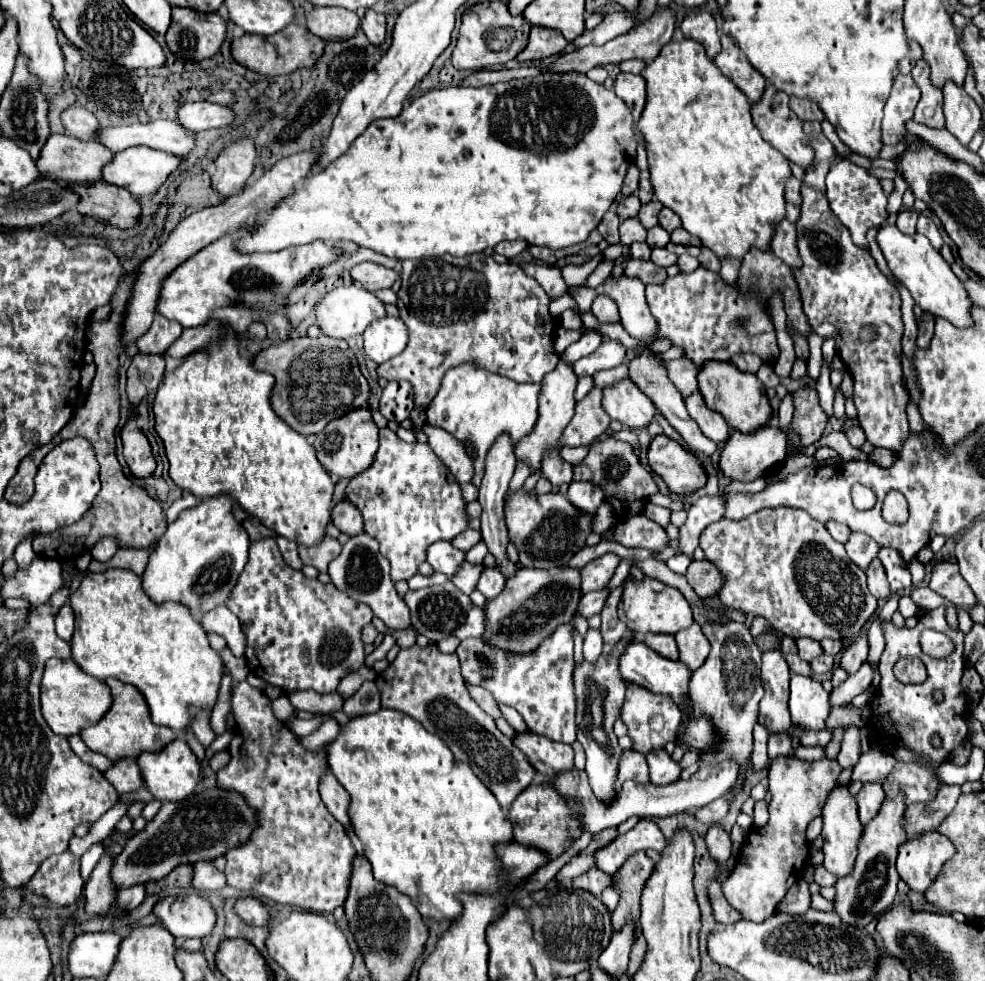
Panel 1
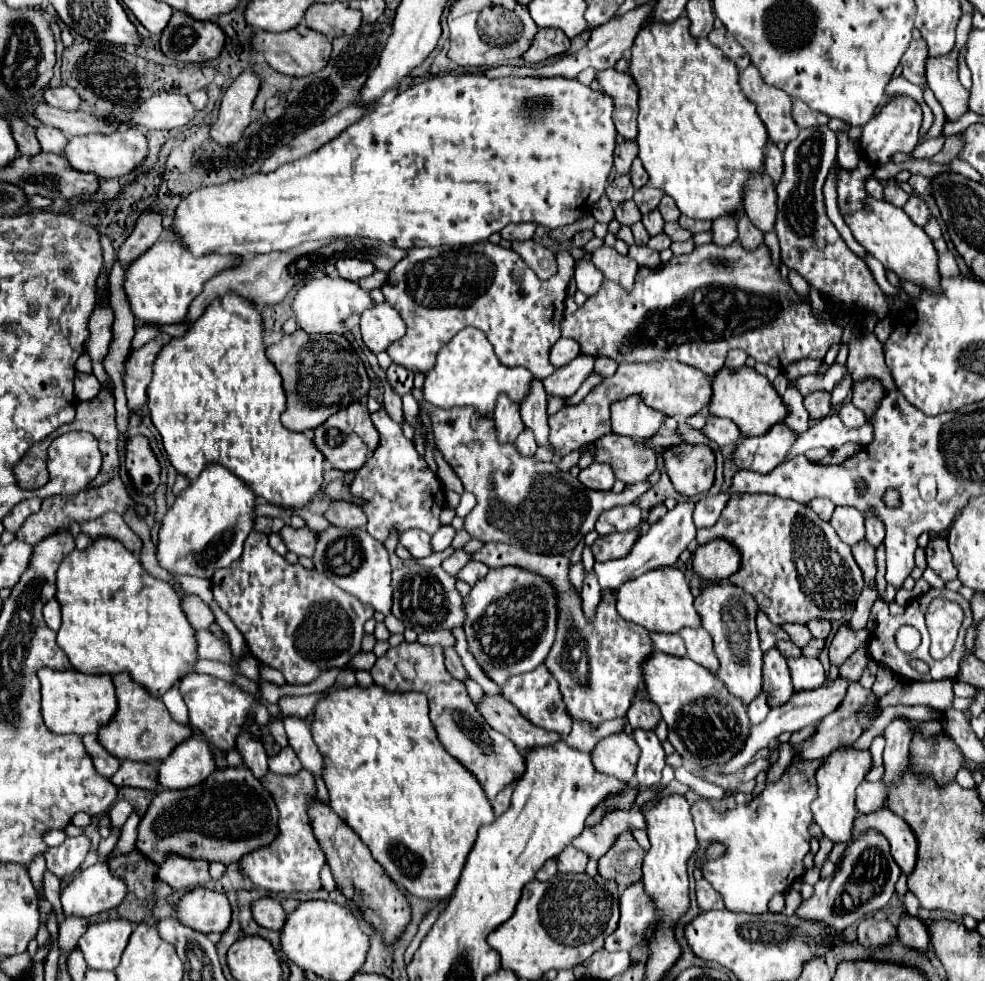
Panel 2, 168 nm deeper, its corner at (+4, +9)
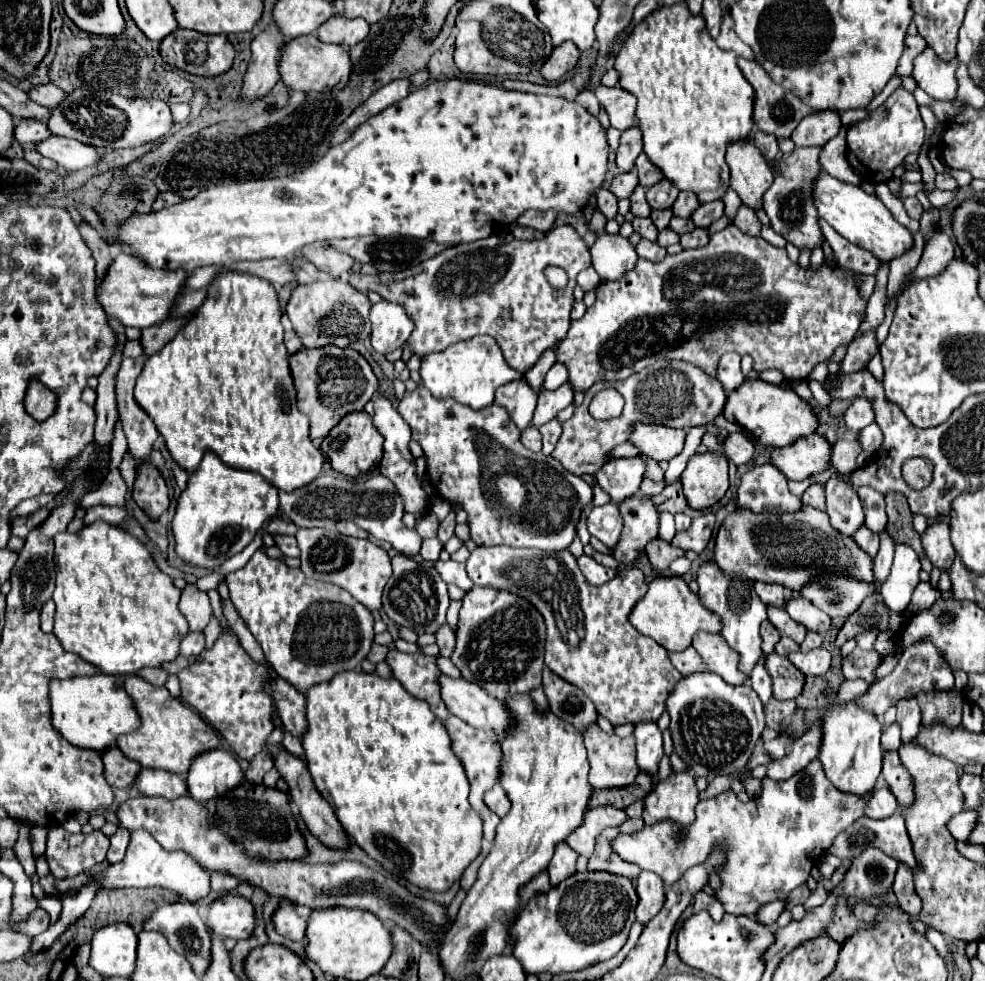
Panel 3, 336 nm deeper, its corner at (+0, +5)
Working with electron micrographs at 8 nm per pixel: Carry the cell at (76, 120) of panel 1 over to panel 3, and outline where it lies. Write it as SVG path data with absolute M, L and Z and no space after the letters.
M38 84L28 90L28 96L30 96L30 100L34 100L40 106L54 108L56 104L60 104L60 100L64 100L66 94L54 84Z

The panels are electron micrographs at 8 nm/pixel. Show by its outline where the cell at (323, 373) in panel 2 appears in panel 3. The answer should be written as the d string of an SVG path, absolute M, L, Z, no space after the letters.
M326 346L326 348L302 348L298 354L290 356L290 368L294 376L294 384L298 390L298 410L310 418L310 436L312 438L326 438L328 432L350 412L364 410L366 402L378 390L378 378L374 376L370 364L364 356L350 348Z

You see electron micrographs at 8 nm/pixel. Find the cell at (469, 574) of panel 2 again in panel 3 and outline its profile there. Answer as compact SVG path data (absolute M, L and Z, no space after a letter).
M436 560L436 562L434 562L434 568L436 568L436 572L440 574L440 578L442 578L446 584L456 584L456 586L460 586L464 592L472 590L474 584L472 584L472 580L470 580L468 574L466 574L464 564L454 562L454 560L448 560L448 562Z

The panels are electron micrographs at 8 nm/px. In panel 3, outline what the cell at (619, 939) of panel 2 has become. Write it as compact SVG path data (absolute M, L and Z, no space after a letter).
M640 872L636 878L636 892L638 892L638 908L636 908L636 920L648 922L652 916L656 916L664 904L664 882L654 872Z

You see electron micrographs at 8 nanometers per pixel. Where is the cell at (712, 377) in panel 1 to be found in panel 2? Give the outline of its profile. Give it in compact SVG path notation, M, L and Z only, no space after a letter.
M744 366L738 370L722 368L722 372L716 372L716 378L712 378L712 404L708 404L710 414L730 418L738 424L742 430L742 436L762 436L768 428L782 422L786 416L786 406L782 404L782 398L774 390L774 386L768 382L766 376L758 374L754 368Z

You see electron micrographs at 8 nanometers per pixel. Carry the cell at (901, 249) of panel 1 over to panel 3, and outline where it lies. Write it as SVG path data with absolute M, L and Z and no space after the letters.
M820 172L814 184L814 204L818 216L824 218L842 238L872 252L878 260L894 260L912 248L912 234L908 228L900 226L890 210L876 198L866 194L860 186L852 186L836 180L828 172Z

